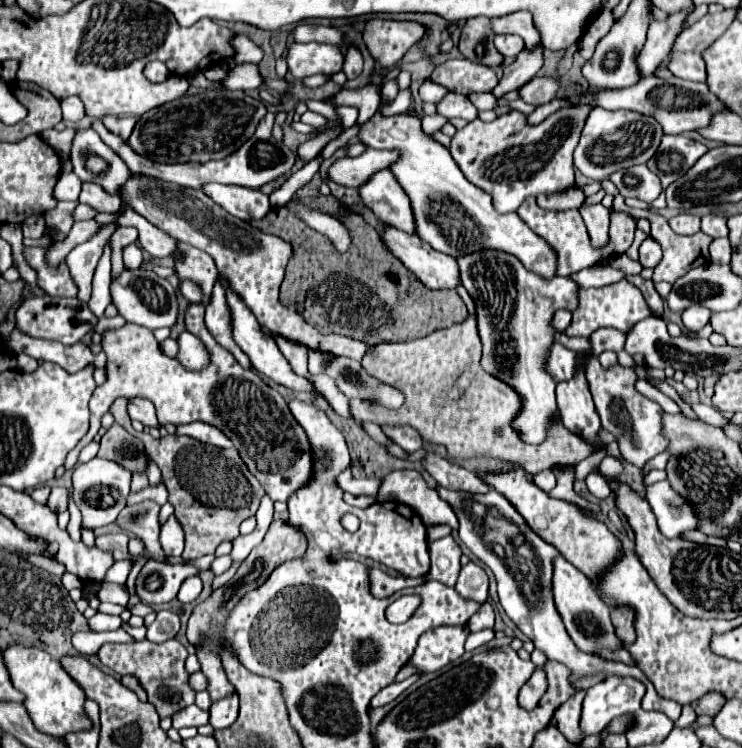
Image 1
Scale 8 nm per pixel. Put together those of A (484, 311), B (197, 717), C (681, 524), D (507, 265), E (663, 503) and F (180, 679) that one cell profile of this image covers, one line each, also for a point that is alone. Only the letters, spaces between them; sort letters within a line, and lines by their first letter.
A D
B
C E
F

